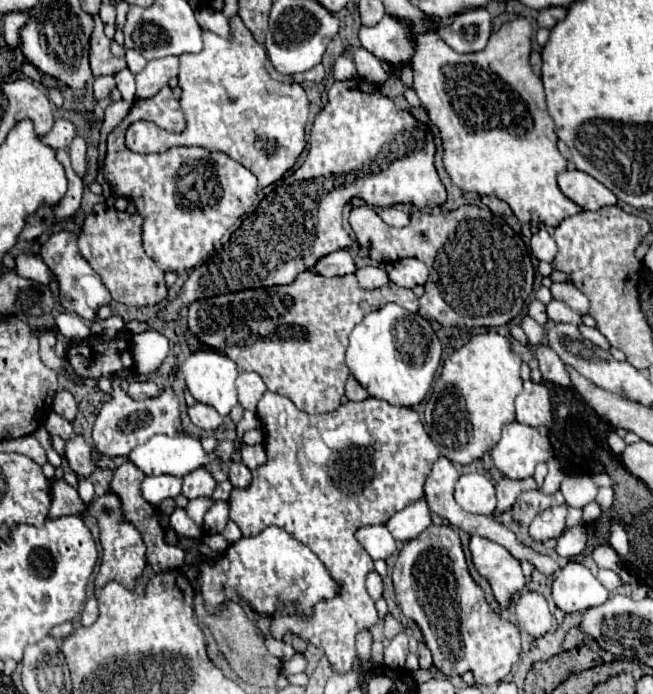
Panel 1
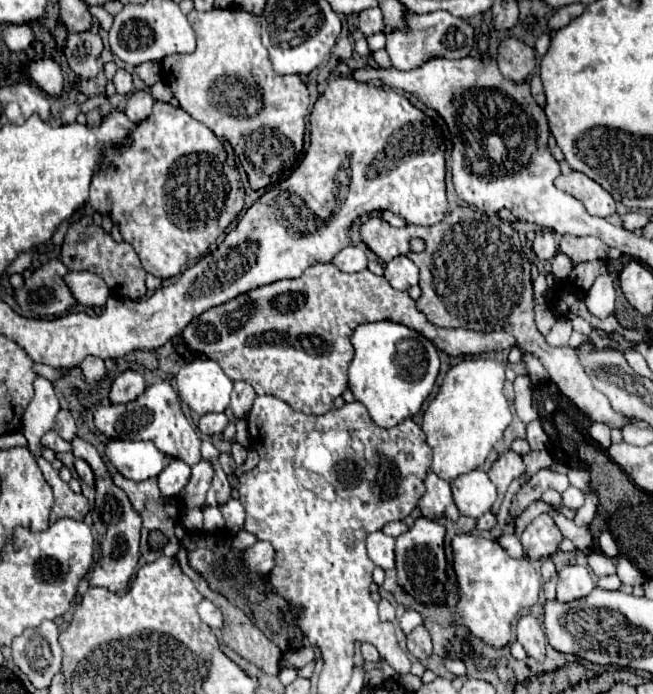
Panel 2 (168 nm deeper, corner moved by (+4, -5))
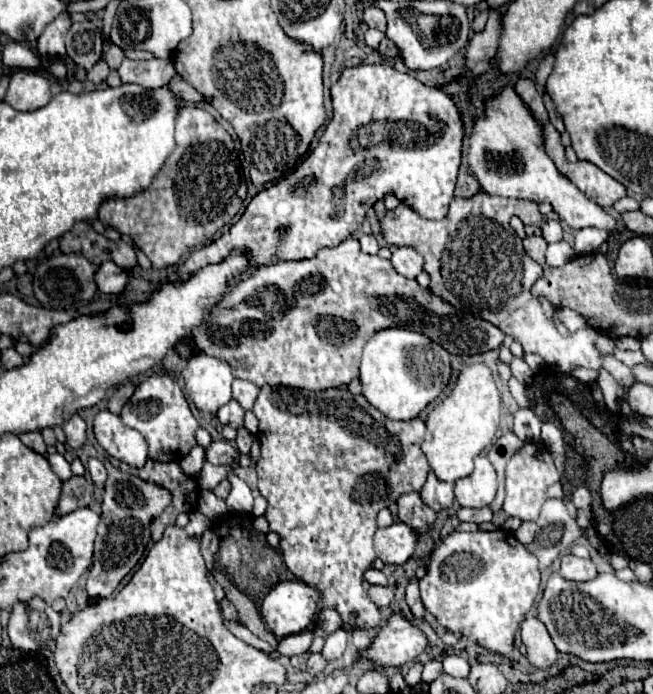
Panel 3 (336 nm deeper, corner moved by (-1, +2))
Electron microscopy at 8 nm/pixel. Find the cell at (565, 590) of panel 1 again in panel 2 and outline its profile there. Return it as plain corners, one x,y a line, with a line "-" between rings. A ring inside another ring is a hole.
565,565
559,571
557,579
557,599
569,601
569,599
579,599
589,595
593,591
595,583
587,567
583,565

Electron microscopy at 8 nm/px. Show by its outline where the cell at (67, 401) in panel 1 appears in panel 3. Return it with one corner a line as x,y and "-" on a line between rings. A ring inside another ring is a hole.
78,414
70,416
70,420
62,428
64,428
64,434
66,434
68,446
72,446
74,450
80,448
86,442
86,422

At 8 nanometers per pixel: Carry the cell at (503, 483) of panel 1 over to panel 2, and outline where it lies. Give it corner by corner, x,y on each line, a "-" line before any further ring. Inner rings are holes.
513,449
505,451
503,455
497,457
497,461
493,461
493,465
489,469
489,479
497,487
497,501
493,503
491,513
497,513
499,511
499,505
503,501
503,497
505,497
505,491
507,491
509,483
515,477
519,477
523,471
525,471
525,467
523,467
521,455
517,455

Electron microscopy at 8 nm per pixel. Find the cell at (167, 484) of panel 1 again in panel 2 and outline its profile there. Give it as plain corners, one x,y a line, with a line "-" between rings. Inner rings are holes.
173,459
161,473
159,473
159,487
163,495
179,495
179,491
187,485
191,475
189,465
179,459

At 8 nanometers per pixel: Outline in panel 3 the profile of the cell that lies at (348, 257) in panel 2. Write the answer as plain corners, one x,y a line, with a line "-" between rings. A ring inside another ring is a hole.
368,234
368,236
358,236
358,242
360,242
360,248
362,248
362,252
366,252
366,254
376,254
378,252
378,242
376,242
376,238
372,236
372,234

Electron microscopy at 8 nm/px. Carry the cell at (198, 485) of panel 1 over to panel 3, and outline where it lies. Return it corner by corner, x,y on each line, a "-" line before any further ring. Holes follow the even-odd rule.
218,440
212,442
206,448
206,460
214,466
222,466
222,464
230,464
234,458
238,456
238,452
232,448
232,444
228,440

